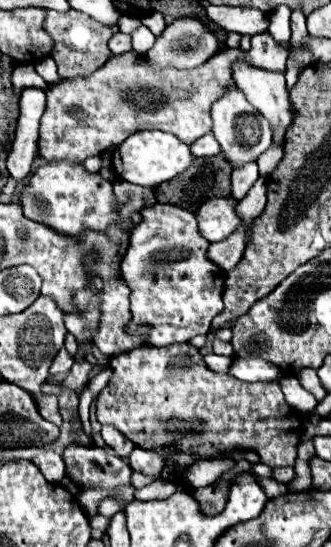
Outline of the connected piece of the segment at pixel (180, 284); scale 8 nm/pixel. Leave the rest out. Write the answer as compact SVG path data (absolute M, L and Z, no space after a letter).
M156 203L142 209L142 223L130 233L130 245L124 253L120 273L130 285L132 321L128 333L138 327L150 327L142 345L164 347L186 343L196 335L206 335L212 319L222 311L224 271L208 261L208 241L198 233L196 217L176 205Z

